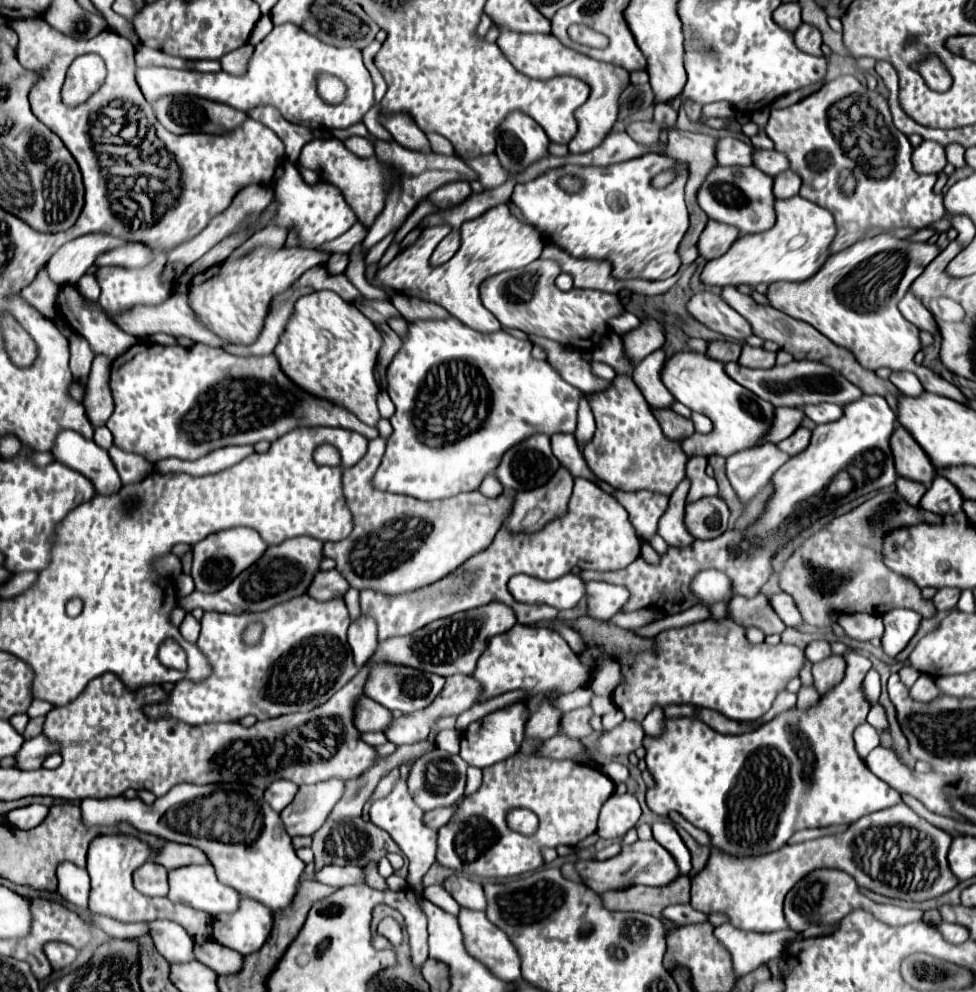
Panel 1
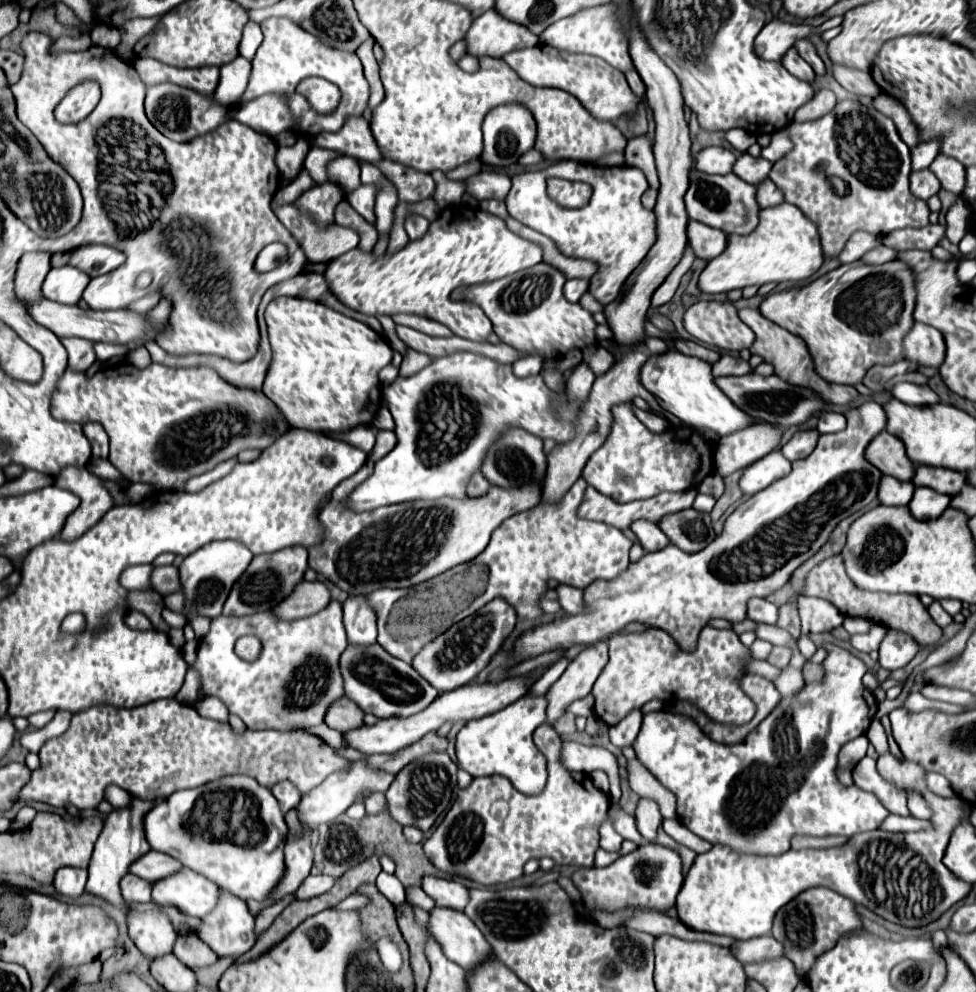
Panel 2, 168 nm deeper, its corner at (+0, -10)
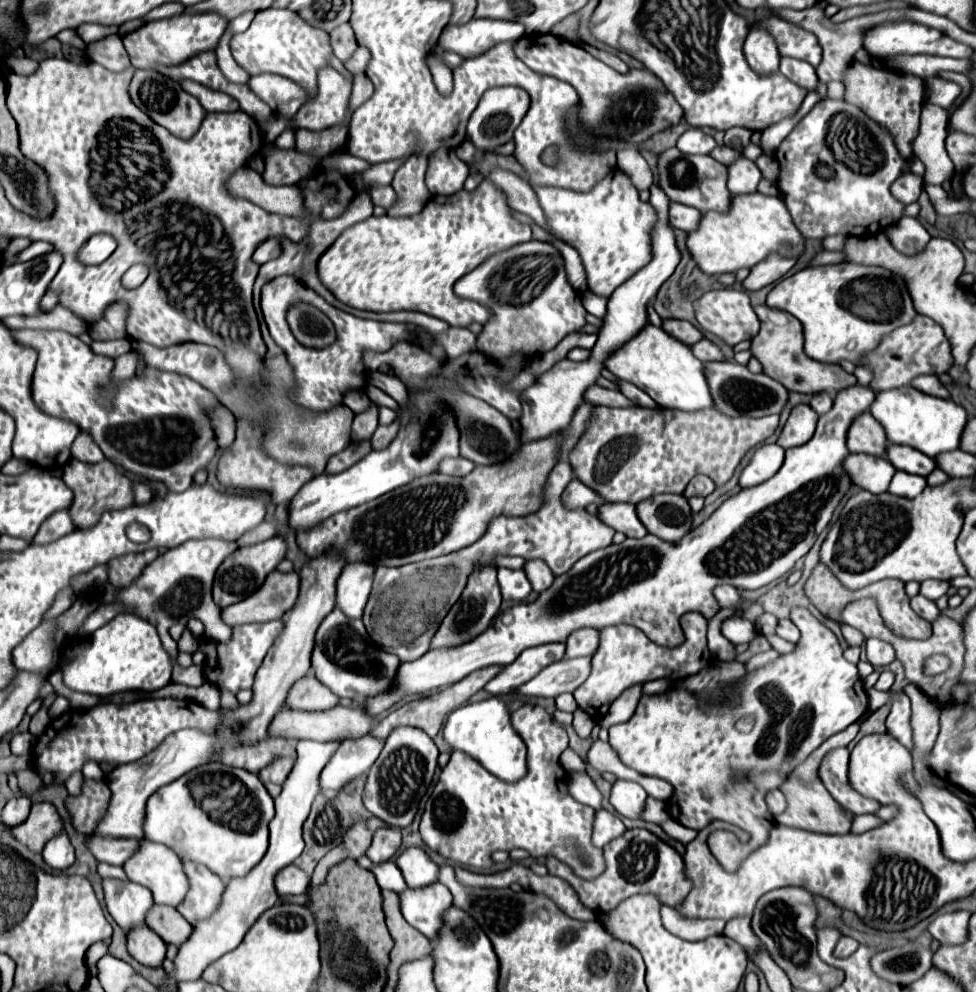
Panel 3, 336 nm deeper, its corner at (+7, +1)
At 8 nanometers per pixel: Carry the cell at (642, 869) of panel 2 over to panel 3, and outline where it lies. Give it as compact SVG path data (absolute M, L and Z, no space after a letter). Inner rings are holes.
M645 828L625 830L625 834L611 840L603 850L605 850L607 870L595 880L577 878L571 868L567 868L563 862L551 856L551 876L567 880L579 894L581 902L597 914L613 910L619 902L623 902L633 894L647 894L647 892L659 896L659 900L665 906L675 908L677 904L681 904L681 900L685 900L685 896L691 890L691 880L685 874L685 862L681 854Z

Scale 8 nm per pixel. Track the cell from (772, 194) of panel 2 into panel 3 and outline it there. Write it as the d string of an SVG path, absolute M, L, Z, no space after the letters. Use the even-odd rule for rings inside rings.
M745 156L737 158L727 166L727 188L731 194L749 194L757 190L761 180L761 172L755 162L747 160Z

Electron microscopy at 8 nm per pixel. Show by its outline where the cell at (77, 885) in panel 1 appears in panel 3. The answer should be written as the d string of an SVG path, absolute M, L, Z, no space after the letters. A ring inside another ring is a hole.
M61 830L57 836L53 836L45 848L43 848L45 862L55 870L65 870L75 862L75 852L69 842L69 836L65 830Z

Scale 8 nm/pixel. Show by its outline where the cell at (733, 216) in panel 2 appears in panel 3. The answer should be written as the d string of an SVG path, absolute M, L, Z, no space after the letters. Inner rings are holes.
M667 148L659 154L659 178L657 184L673 202L693 206L699 212L727 212L731 204L731 194L727 192L727 168L717 164L711 156L691 156L677 148Z

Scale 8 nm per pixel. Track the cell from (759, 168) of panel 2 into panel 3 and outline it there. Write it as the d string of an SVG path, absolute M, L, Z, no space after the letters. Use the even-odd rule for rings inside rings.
M715 146L709 156L713 156L717 162L729 166L729 164L731 164L733 160L737 160L737 156L741 156L741 154L739 154L737 150L733 150L733 148L727 148L727 146Z

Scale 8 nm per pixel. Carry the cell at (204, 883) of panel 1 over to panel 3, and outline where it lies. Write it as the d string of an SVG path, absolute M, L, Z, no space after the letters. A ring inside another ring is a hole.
M147 838L139 840L137 852L123 864L123 870L125 870L125 874L127 874L133 882L137 882L137 884L141 884L141 886L145 886L145 888L149 888L149 890L153 892L155 904L177 906L177 904L183 900L183 896L185 896L185 892L187 892L187 888L189 888L187 876L185 876L185 872L181 870L181 858L175 856L175 852L169 850L167 846L157 844L157 842L151 842L151 840L147 840Z

